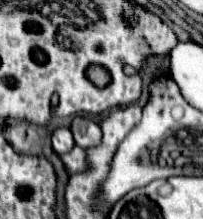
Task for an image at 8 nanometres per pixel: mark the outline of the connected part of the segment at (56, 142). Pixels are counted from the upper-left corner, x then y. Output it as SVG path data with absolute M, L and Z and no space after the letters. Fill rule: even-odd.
M56 128L52 132L52 148L54 148L54 152L64 154L72 146L74 146L74 138L72 138L72 132L68 128Z

